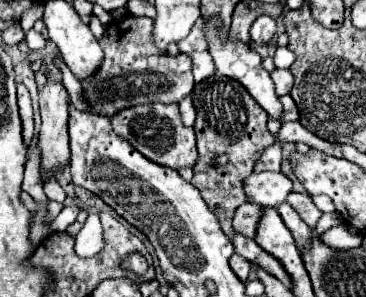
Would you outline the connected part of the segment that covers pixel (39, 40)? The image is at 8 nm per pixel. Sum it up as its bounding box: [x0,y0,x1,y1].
[26,29,46,51]

